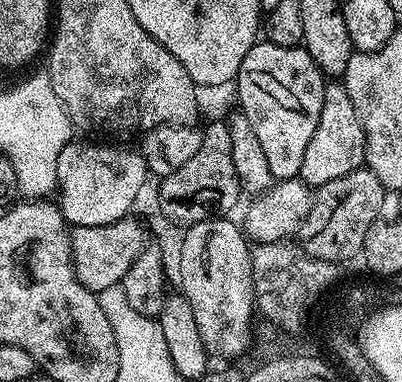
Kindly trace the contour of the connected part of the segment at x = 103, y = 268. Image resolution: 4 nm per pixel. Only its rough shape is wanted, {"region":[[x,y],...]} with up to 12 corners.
{"region":[[133,217],[72,226],[77,281],[120,286],[148,246]]}

